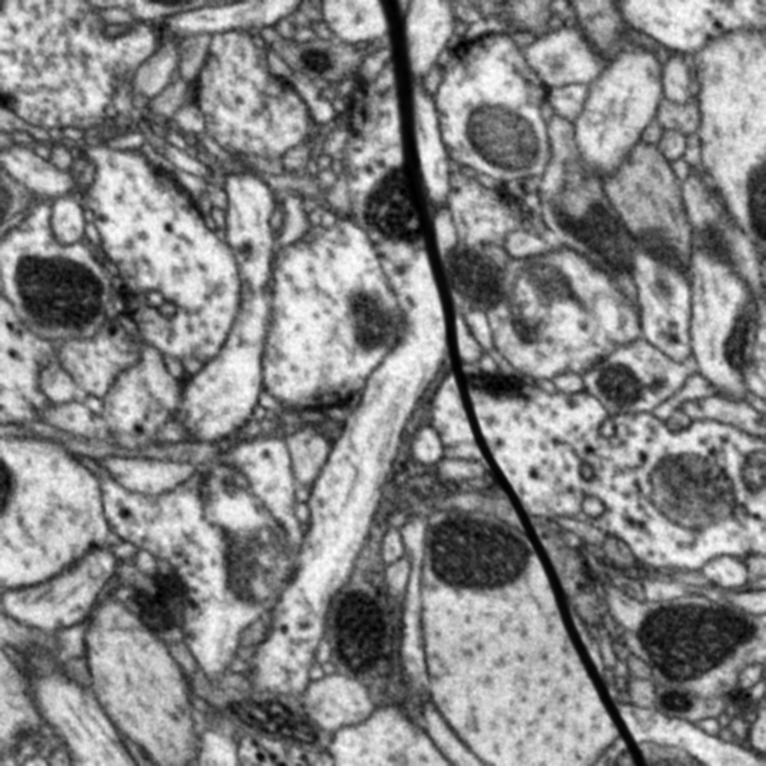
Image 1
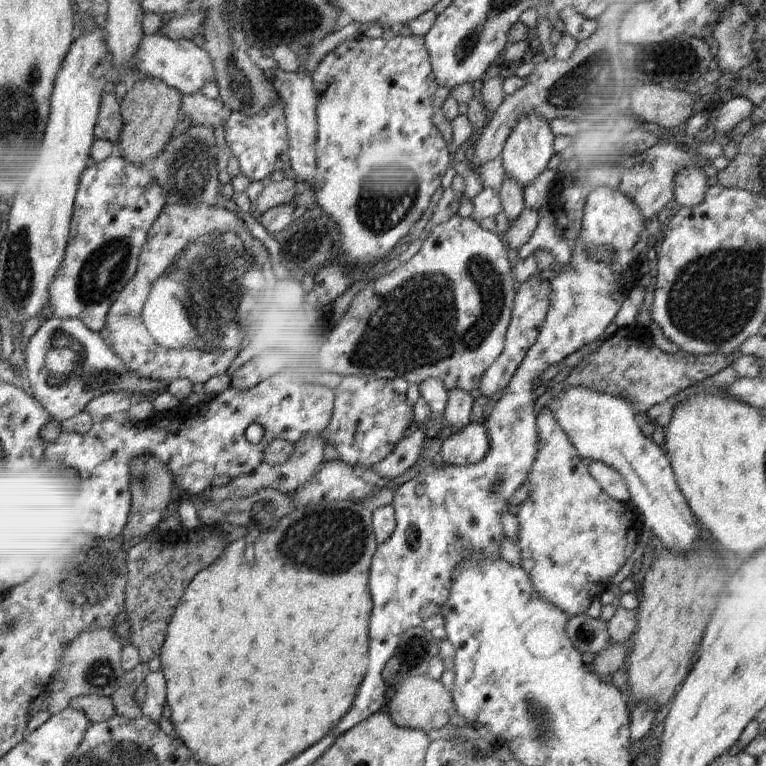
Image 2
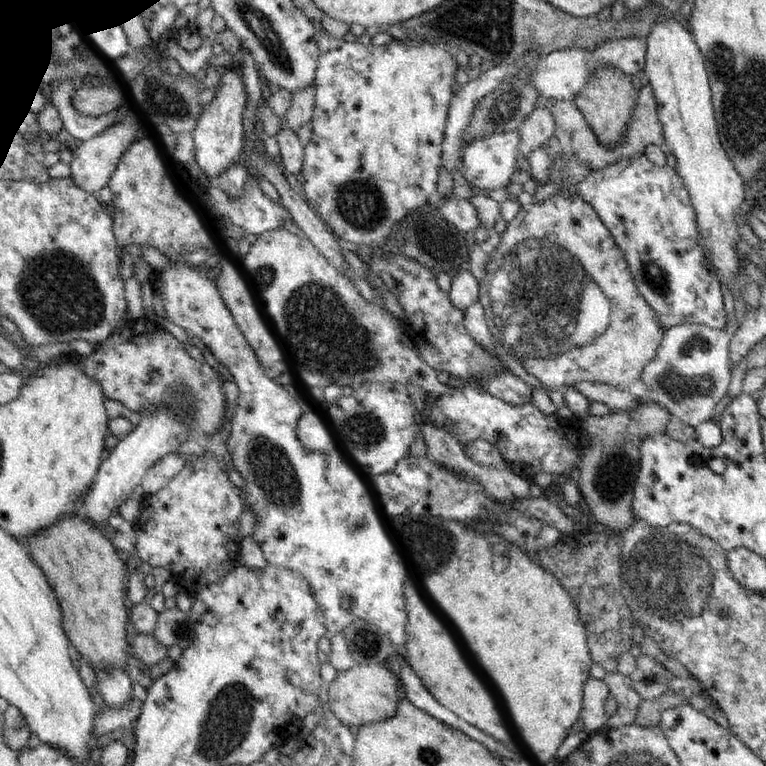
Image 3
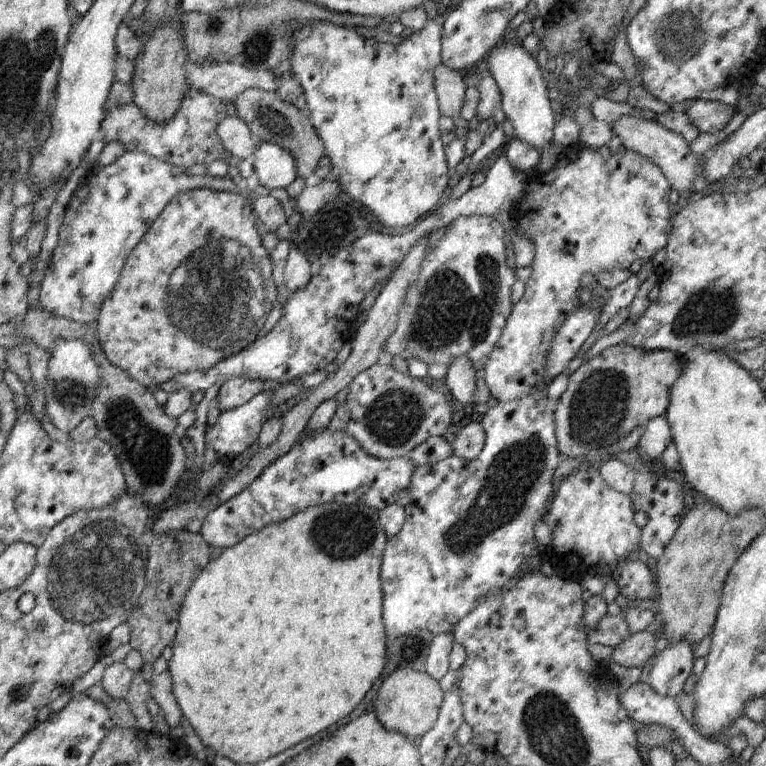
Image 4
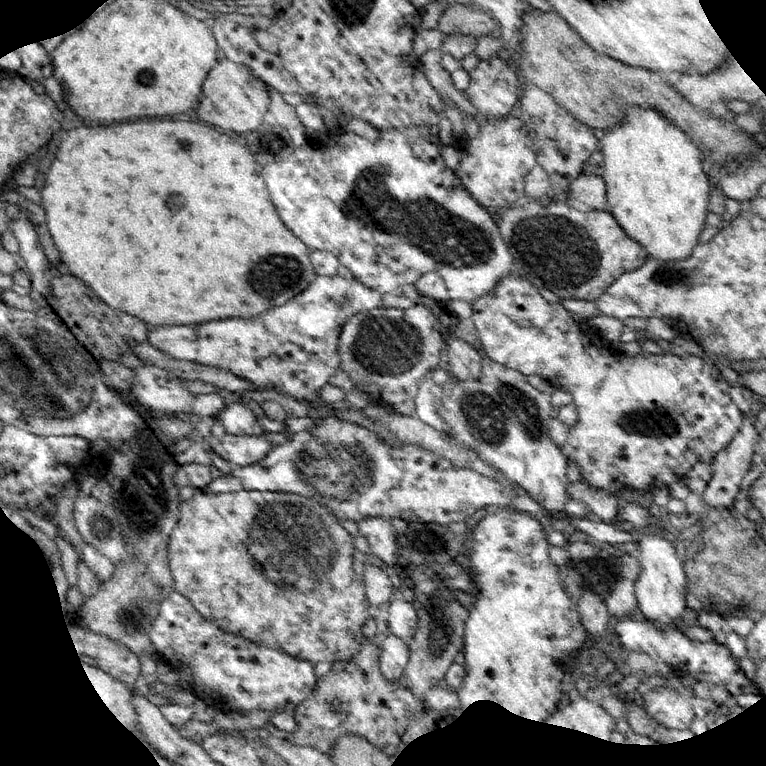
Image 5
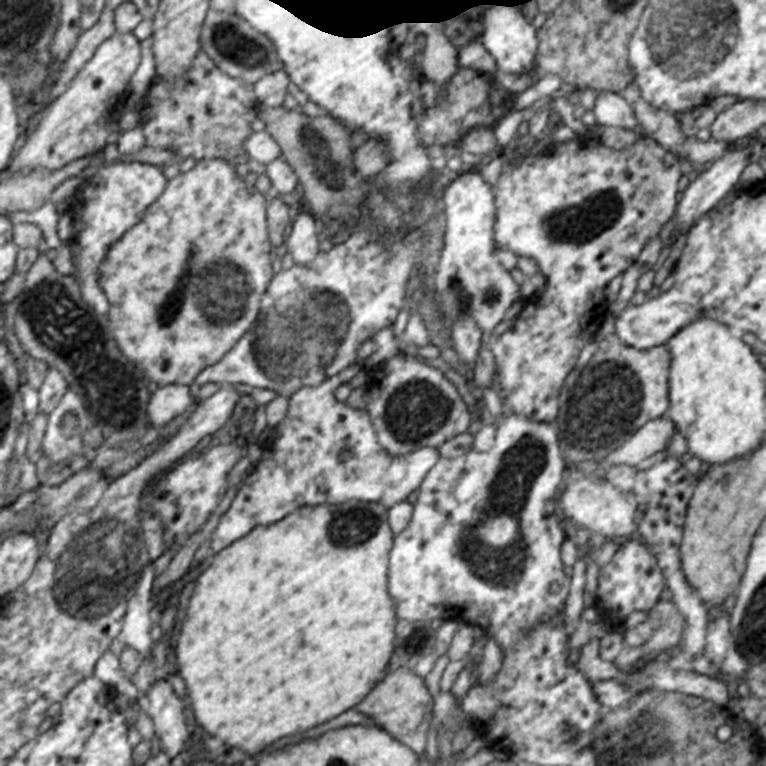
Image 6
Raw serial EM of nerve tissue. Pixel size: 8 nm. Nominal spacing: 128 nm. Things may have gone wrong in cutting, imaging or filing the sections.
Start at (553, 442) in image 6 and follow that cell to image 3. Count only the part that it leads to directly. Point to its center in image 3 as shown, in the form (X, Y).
(320, 515)

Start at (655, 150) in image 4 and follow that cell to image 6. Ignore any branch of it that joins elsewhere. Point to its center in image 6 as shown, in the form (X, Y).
(611, 110)

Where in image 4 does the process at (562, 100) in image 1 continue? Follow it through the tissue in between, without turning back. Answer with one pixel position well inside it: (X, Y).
(238, 140)

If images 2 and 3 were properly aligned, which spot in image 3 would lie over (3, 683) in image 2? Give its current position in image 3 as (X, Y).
(758, 685)

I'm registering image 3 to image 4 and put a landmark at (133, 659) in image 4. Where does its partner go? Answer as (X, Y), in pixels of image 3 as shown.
(624, 664)

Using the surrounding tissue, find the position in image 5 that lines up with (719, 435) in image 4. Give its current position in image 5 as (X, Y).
(642, 163)

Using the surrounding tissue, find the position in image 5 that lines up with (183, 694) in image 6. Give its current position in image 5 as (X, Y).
(49, 222)

